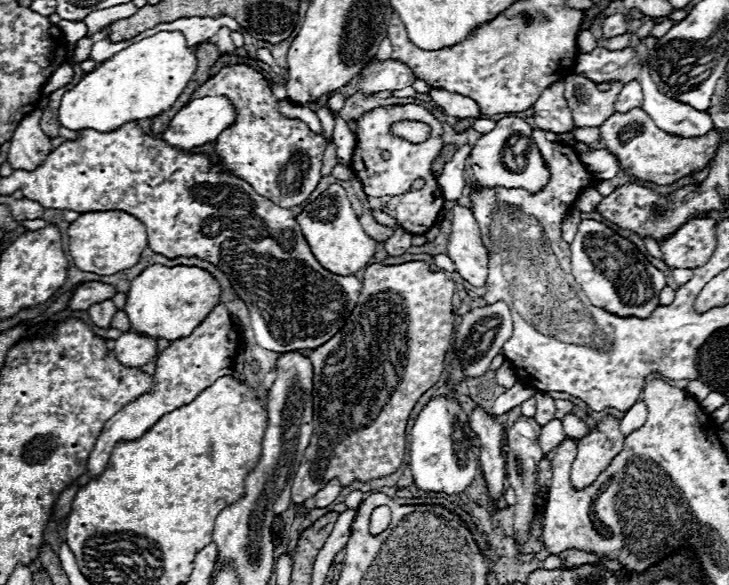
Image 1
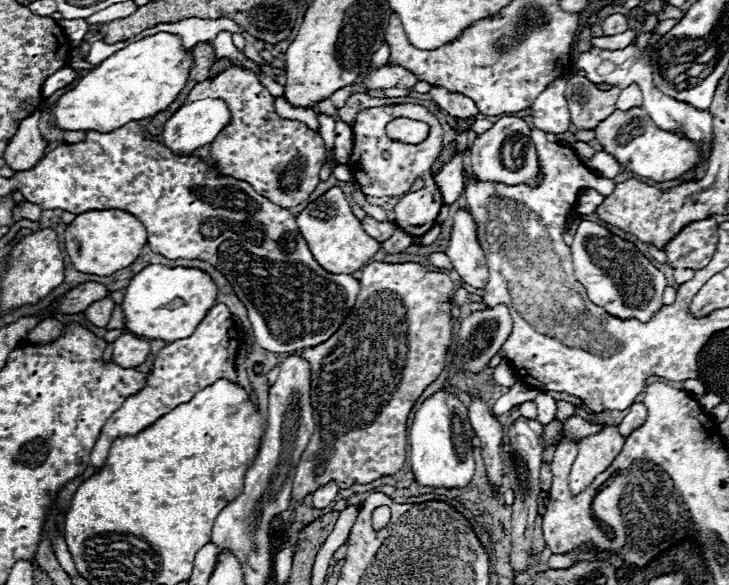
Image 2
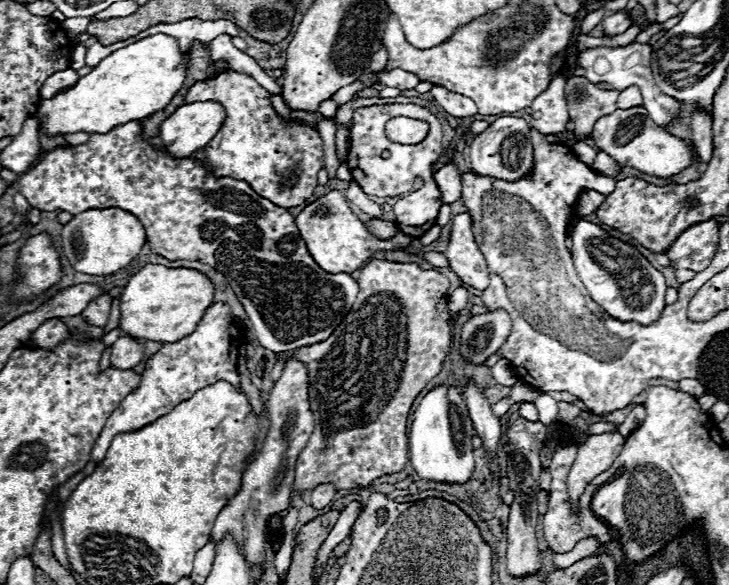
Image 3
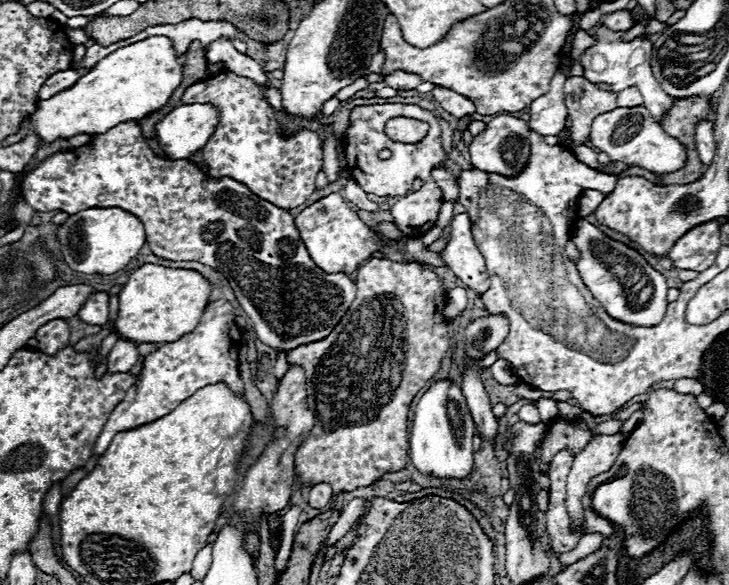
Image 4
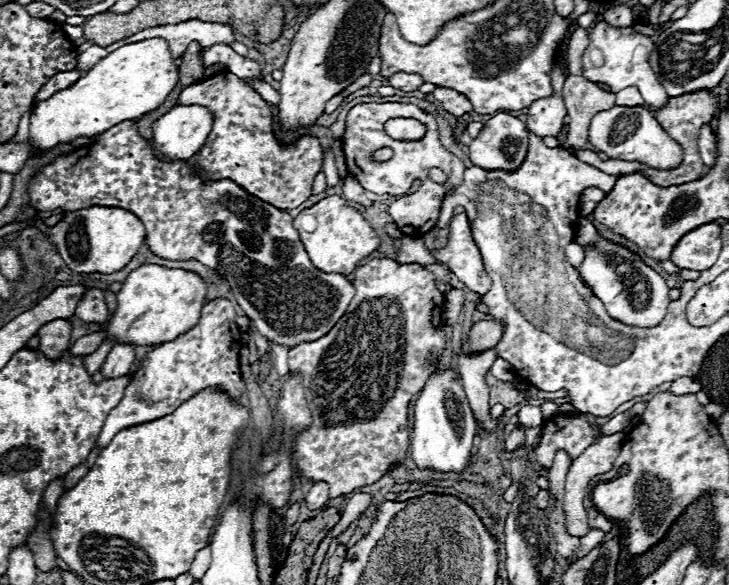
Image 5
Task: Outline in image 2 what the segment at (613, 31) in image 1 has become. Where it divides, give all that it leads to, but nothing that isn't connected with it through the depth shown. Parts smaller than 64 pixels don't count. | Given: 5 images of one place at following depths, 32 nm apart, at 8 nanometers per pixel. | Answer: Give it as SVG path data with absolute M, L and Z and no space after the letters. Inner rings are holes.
M612 14L612 16L604 18L602 30L604 30L604 36L616 36L616 34L622 34L622 32L628 30L628 20L626 20L624 14Z

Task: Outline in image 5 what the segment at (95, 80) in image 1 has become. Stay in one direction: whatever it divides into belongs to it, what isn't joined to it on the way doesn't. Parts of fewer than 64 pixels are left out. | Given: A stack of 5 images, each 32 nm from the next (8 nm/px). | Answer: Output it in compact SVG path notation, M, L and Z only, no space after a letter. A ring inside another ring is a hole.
M148 38L110 52L76 84L38 102L30 114L30 138L36 150L54 148L58 142L72 142L78 136L96 136L124 120L142 118L166 102L178 82L178 70L180 60L172 58L164 38Z

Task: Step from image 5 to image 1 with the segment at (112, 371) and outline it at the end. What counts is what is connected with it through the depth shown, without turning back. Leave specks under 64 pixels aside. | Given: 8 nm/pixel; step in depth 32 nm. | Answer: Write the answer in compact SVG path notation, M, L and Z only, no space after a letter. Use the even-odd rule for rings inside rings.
M126 332L116 340L114 352L124 366L140 368L158 356L158 340L136 332Z

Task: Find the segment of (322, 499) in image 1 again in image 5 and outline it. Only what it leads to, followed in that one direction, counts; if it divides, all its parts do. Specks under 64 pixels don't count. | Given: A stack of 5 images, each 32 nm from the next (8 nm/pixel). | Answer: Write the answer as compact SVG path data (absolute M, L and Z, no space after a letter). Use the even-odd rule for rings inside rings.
M316 482L306 496L306 506L310 510L320 510L322 506L328 504L328 500L330 500L330 486L326 482Z

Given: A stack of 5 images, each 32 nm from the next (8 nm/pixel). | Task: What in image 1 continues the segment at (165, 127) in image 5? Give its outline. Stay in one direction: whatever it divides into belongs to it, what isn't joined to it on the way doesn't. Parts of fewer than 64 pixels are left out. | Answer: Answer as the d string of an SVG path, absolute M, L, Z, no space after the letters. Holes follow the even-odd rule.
M206 96L192 100L186 108L182 108L162 138L184 150L192 150L194 146L202 146L206 142L214 142L220 132L232 126L236 120L236 108L226 96Z

